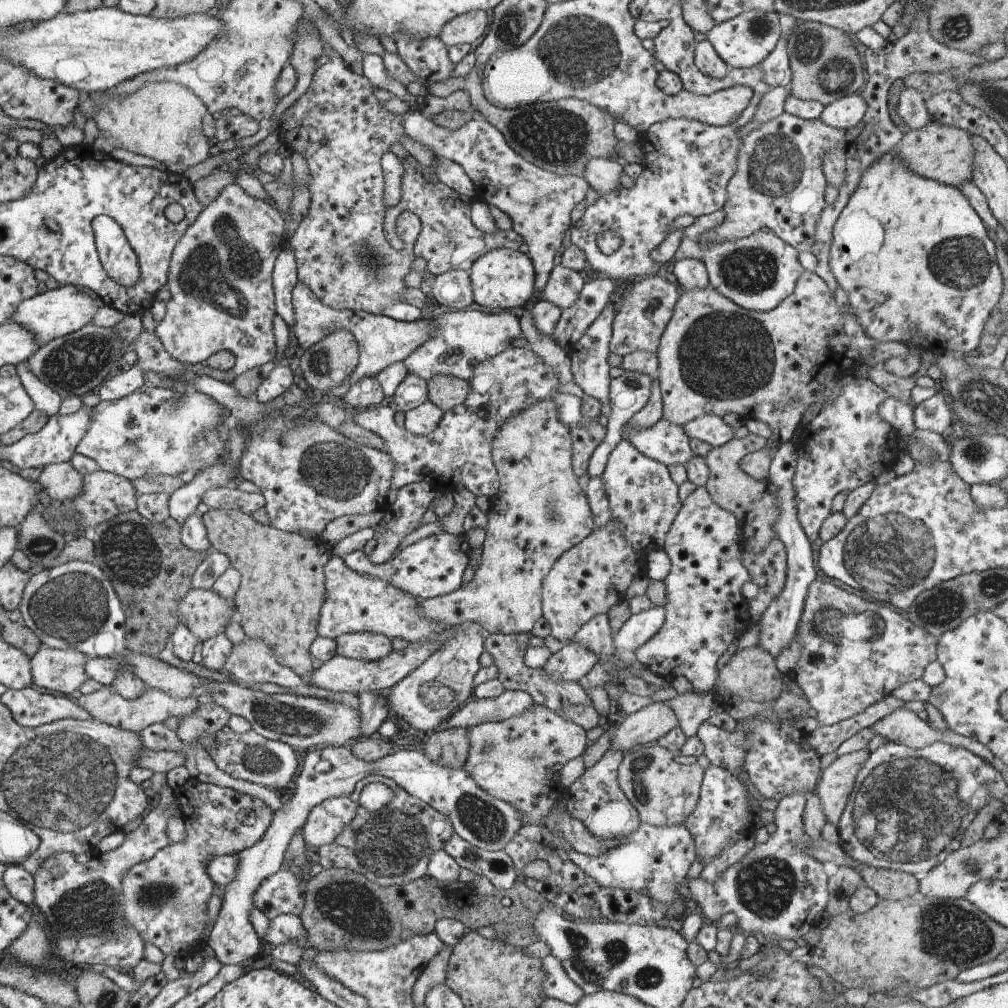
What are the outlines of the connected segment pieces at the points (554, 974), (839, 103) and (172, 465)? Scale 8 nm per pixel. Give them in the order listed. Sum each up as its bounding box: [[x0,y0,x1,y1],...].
[[541,954,585,1004],[821,93,866,131],[76,383,230,481]]

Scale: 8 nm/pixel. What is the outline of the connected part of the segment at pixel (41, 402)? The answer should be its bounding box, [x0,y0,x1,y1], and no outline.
[16,362,64,416]

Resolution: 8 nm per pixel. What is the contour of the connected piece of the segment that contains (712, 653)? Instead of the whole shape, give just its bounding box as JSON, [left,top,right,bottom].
[636,486,751,693]

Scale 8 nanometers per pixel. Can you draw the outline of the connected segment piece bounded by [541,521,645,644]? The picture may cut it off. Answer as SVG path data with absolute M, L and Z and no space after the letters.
M612 521L567 550L554 563L542 585L543 616L550 623L552 636L563 644L570 642L593 616L607 613L625 599L632 579L643 574L644 559L627 543L617 523Z

